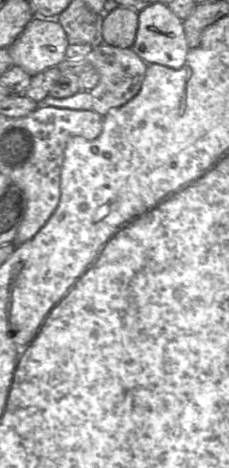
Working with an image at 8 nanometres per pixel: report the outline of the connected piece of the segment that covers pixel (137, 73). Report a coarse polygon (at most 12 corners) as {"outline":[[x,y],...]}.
{"outline":[[102,43],[89,92],[105,117],[139,93],[148,64],[132,48]]}

